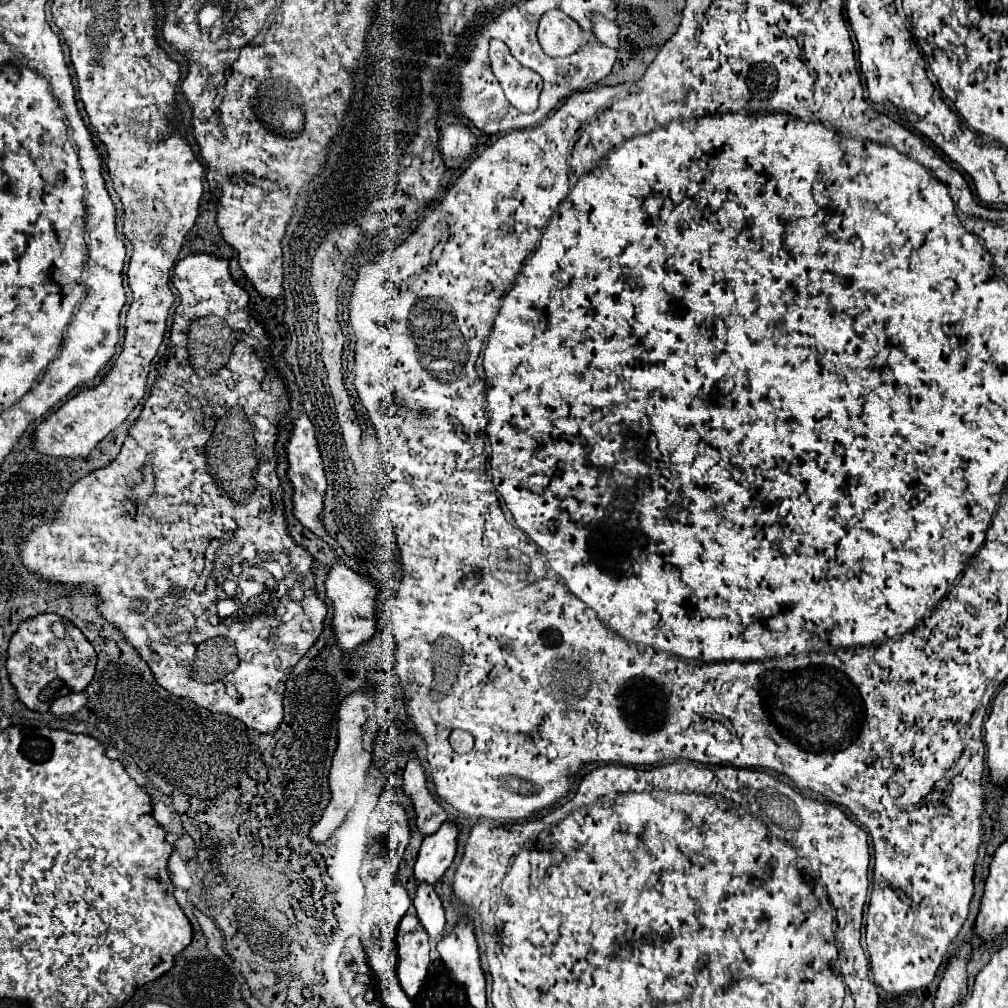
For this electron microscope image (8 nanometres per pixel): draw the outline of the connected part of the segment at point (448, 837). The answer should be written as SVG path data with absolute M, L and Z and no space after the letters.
M445 821L437 833L427 835L419 849L415 863L415 881L435 885L447 867L453 863L457 849L457 827L455 823Z

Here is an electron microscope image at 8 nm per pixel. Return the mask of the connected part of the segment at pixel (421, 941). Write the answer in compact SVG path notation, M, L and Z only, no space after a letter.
M405 915L397 929L399 965L397 975L409 999L413 999L429 973L429 935L415 915Z

